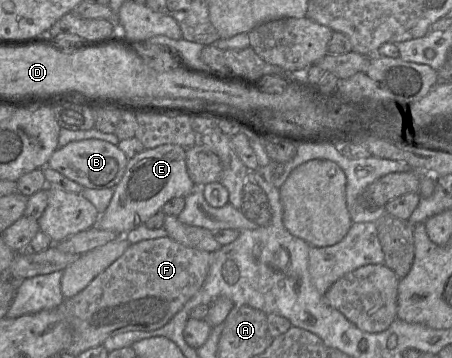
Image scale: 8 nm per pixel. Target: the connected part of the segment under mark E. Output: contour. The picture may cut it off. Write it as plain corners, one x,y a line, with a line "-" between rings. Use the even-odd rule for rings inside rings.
163,144
145,149
128,159
120,182
114,187
114,194
96,226
124,235
144,224
152,215
160,211
172,198
186,197
195,184
188,175
185,162
185,148
175,144

